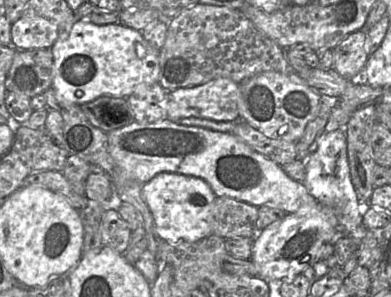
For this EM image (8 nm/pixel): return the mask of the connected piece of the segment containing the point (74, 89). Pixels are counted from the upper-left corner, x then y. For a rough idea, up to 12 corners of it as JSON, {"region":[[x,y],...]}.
{"region":[[78,20],[51,51],[73,104],[159,83],[141,31]]}

